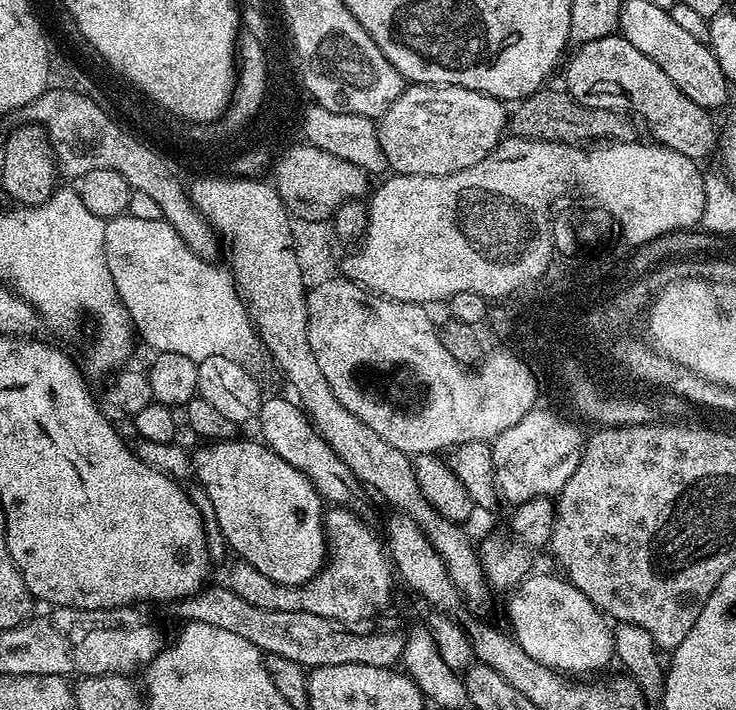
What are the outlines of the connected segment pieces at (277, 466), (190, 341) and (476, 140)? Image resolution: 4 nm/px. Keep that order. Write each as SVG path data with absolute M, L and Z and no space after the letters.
M225 438L205 443L205 448L191 453L194 476L196 472L212 503L225 542L243 563L279 584L307 584L320 572L326 558L322 497L299 468L256 440Z
M129 214L111 217L105 223L107 264L115 288L123 300L133 323L135 333L155 353L183 354L199 364L206 358L224 357L245 361L248 347L257 343L244 302L236 289L235 280L227 269L220 269L191 249L164 219L141 220Z
M409 83L378 120L388 168L406 176L448 176L474 166L496 148L509 124L505 101L453 84Z

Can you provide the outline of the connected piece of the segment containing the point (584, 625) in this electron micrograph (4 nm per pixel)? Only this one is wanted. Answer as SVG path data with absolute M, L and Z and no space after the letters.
M529 574L516 585L512 596L508 600L508 624L511 635L516 643L538 662L550 666L555 672L561 674L596 674L599 668L604 668L608 663L613 663L613 629L605 619L599 608L582 594L566 578L556 576L535 576Z

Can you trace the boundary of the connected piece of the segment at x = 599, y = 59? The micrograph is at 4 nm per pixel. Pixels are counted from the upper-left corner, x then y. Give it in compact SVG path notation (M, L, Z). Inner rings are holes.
M622 34L603 36L594 42L586 42L575 49L576 53L563 65L564 84L569 96L582 106L612 108L615 112L629 112L641 125L648 127L653 141L665 148L697 162L703 161L708 151L718 144L718 124L712 121L713 113L698 106L642 50L630 46Z

